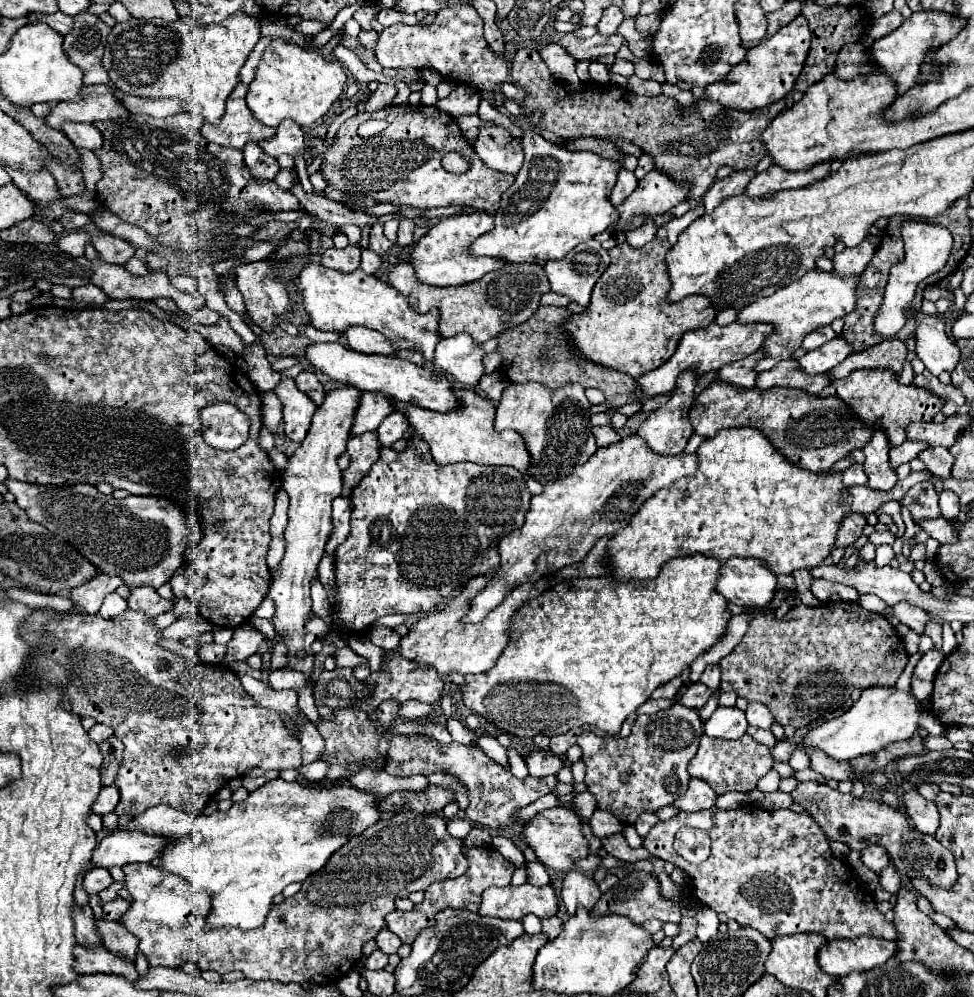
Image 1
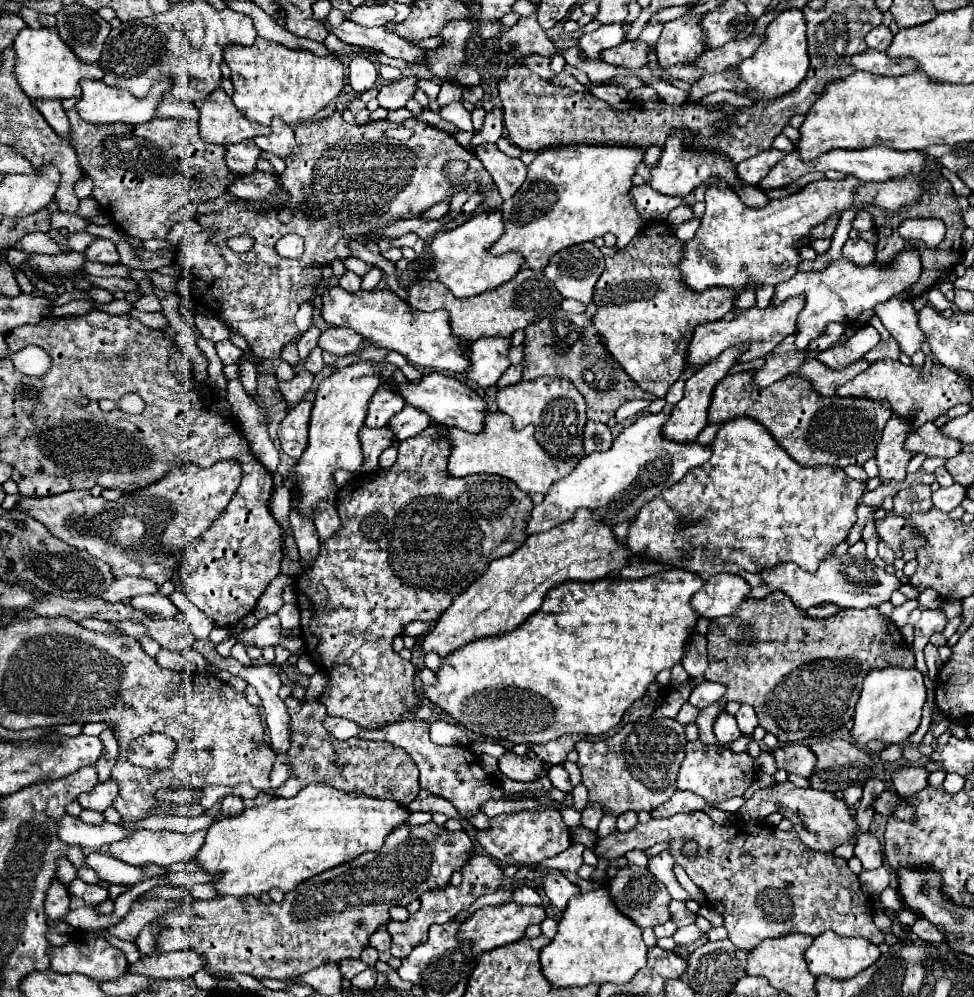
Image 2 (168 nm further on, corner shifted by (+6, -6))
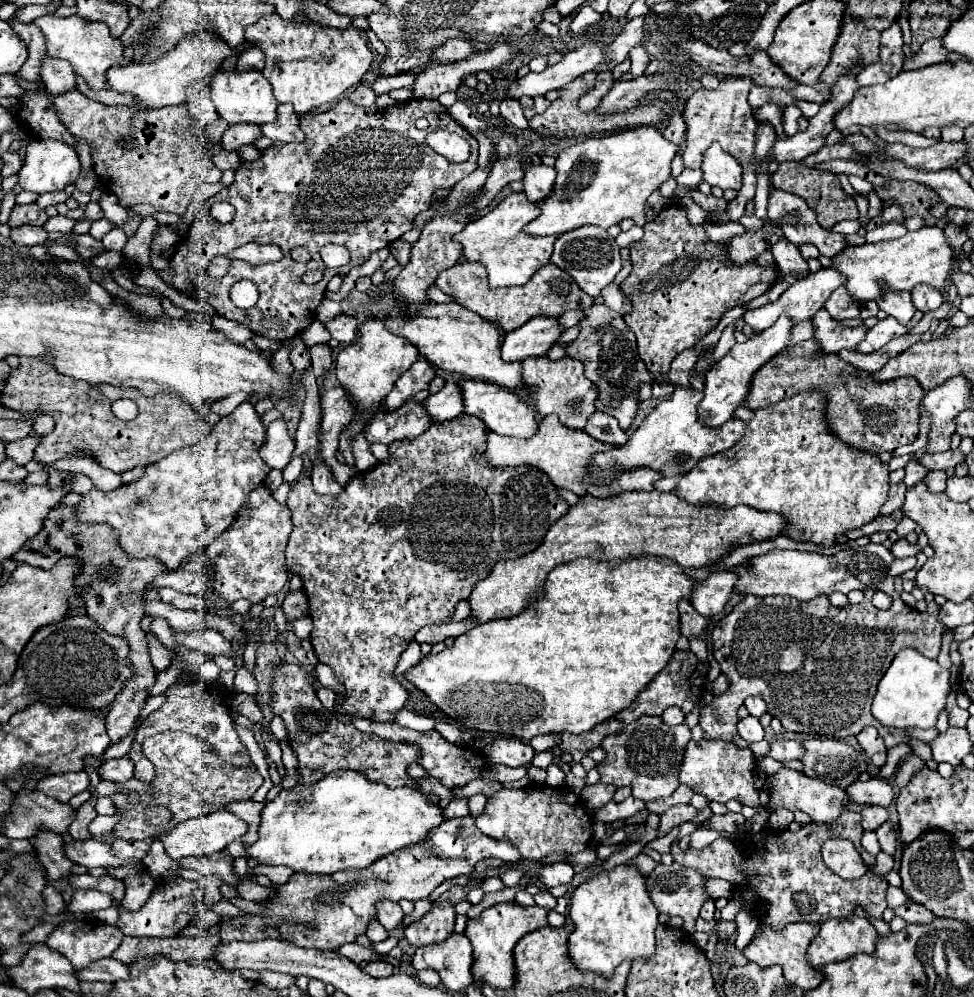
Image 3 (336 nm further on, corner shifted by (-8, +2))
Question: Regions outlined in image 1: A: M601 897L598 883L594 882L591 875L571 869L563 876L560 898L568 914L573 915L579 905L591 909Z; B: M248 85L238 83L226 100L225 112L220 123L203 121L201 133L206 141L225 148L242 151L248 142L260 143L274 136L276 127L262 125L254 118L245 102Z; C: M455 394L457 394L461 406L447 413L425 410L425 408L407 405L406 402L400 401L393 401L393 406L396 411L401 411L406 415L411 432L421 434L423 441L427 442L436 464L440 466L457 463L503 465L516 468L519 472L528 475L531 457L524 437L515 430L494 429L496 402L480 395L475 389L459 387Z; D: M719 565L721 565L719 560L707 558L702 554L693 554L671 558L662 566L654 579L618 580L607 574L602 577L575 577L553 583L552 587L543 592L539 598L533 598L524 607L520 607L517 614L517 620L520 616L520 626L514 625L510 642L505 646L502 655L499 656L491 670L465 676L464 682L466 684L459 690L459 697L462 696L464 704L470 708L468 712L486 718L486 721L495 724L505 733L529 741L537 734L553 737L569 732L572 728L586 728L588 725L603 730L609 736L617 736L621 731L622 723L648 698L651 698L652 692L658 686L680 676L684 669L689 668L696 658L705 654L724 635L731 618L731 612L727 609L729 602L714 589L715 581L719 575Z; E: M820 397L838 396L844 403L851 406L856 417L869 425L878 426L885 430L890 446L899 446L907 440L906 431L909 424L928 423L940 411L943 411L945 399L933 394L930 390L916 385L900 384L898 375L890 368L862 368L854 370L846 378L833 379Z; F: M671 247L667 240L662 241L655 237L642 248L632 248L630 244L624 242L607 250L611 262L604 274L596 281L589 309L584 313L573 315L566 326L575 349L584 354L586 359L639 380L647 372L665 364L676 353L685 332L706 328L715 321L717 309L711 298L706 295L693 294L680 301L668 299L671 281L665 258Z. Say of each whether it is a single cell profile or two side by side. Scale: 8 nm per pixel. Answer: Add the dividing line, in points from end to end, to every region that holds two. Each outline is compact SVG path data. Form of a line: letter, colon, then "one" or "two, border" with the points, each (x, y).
A: one
B: one
C: one
D: one
E: one
F: one

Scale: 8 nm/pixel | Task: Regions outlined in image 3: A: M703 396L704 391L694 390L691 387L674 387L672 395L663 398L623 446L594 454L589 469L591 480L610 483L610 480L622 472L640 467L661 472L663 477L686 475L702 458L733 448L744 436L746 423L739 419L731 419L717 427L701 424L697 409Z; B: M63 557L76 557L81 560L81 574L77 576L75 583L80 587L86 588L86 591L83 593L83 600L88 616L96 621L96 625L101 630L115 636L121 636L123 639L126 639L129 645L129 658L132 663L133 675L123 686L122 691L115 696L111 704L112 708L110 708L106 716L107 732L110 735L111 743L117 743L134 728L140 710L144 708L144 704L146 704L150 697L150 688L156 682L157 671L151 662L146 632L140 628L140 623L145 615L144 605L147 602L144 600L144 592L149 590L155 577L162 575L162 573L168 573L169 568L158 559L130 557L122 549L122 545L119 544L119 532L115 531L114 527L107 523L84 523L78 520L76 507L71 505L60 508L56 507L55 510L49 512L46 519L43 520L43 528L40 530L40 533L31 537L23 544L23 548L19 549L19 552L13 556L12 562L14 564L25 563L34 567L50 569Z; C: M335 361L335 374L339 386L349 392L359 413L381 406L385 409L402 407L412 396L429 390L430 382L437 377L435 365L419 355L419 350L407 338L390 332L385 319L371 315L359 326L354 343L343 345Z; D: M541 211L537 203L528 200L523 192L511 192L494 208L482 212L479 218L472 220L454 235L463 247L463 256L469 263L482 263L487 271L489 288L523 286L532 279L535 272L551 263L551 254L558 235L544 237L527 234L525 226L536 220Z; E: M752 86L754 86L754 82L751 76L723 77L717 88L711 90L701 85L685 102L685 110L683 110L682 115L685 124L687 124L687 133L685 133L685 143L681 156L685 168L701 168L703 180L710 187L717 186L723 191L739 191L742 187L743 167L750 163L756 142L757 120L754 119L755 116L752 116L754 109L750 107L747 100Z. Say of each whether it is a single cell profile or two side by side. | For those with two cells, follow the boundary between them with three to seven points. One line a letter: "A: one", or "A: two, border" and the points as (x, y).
A: one
B: one
C: two, border (419, 355), (393, 382), (390, 390), (384, 396), (385, 399)
D: one
E: two, border (701, 167), (701, 156), (716, 140), (738, 160), (742, 167)

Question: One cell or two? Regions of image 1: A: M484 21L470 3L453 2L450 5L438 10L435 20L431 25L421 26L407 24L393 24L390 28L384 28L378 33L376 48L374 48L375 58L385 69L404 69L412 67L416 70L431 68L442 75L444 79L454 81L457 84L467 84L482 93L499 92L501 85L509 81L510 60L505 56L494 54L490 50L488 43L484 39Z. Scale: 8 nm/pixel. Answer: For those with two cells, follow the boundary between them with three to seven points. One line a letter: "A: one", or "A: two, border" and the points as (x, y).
A: one

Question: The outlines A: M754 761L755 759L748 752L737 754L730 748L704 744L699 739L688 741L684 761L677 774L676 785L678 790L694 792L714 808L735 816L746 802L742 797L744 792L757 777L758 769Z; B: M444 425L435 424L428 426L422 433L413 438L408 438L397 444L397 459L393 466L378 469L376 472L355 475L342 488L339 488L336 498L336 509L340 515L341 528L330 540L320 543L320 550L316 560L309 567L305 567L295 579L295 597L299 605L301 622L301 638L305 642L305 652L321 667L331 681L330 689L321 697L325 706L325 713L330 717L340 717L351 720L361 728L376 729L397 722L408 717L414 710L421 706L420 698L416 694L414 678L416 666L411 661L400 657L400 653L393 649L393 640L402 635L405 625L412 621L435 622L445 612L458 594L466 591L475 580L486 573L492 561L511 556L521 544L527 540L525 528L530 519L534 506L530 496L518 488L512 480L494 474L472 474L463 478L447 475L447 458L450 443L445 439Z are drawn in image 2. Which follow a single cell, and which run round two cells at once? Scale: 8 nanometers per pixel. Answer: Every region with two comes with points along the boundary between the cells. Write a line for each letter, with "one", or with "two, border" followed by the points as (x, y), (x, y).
A: two, border (741, 796), (735, 795), (711, 804)
B: one

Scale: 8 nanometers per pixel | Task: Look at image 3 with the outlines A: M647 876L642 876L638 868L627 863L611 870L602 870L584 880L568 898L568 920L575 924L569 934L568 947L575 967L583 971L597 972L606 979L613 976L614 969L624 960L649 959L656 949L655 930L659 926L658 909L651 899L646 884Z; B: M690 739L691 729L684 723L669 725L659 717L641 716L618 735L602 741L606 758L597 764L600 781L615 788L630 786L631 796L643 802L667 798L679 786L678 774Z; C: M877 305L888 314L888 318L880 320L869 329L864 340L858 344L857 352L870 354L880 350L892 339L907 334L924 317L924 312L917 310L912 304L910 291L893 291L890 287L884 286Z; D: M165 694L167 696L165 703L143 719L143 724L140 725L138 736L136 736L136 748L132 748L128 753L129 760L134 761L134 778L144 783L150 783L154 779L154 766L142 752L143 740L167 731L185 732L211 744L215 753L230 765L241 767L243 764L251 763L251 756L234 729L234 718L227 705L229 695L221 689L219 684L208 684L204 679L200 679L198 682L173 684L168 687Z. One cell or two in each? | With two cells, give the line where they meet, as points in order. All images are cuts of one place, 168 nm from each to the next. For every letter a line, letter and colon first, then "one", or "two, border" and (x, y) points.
A: one
B: one
C: two, border (916, 309), (912, 318), (905, 325), (894, 317), (888, 316)
D: one

